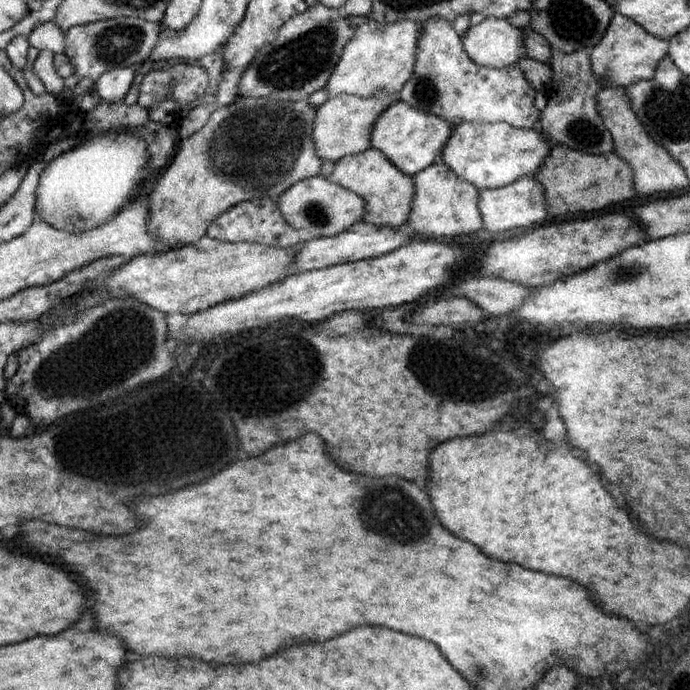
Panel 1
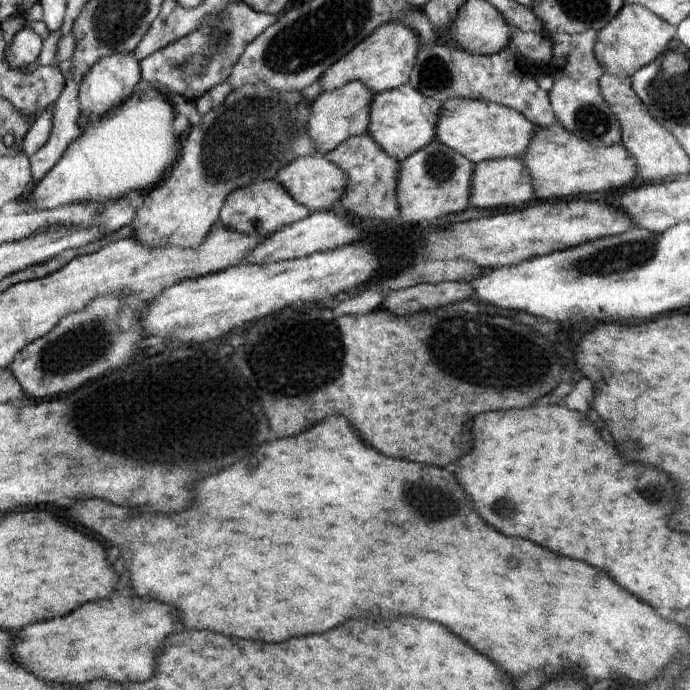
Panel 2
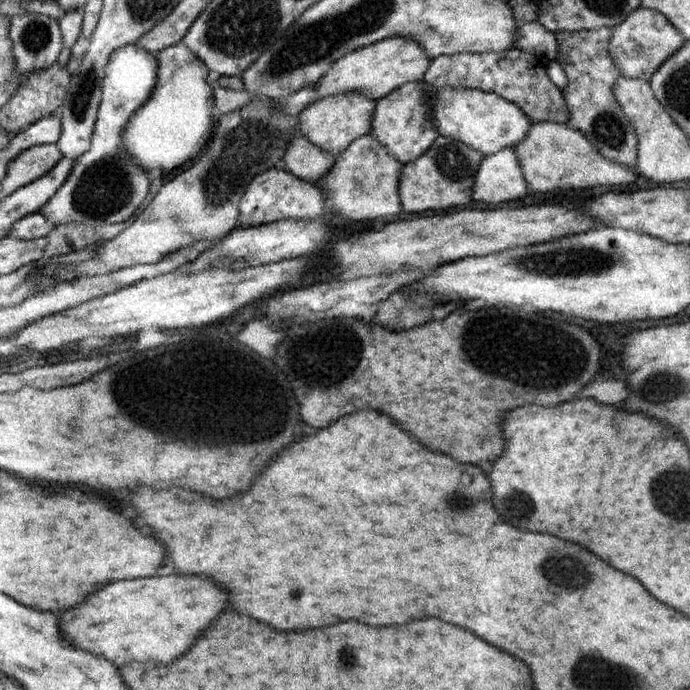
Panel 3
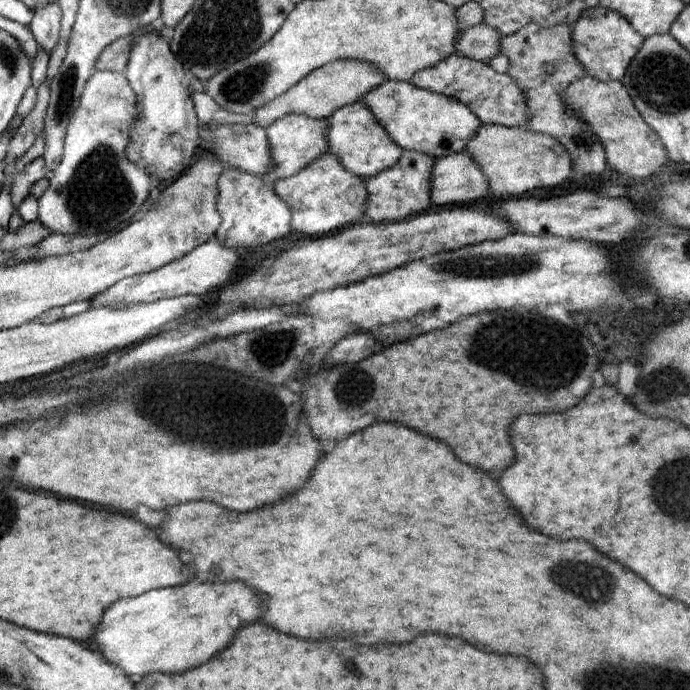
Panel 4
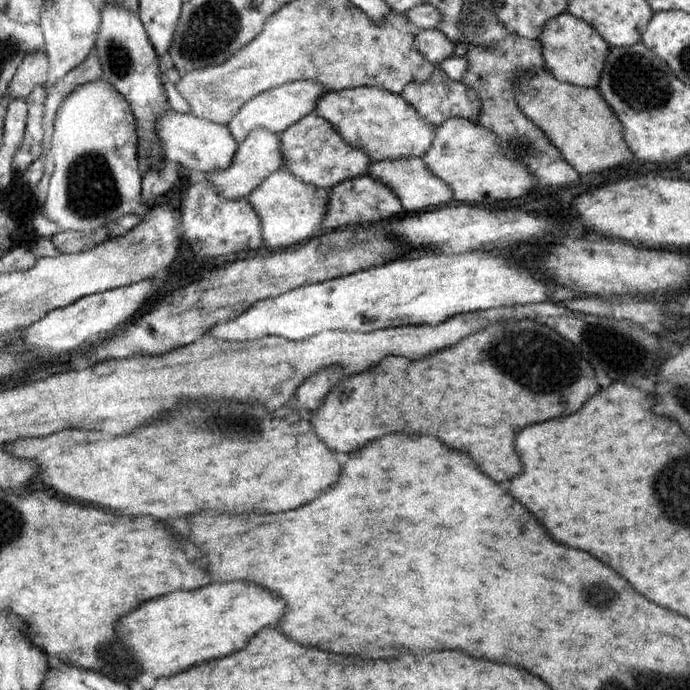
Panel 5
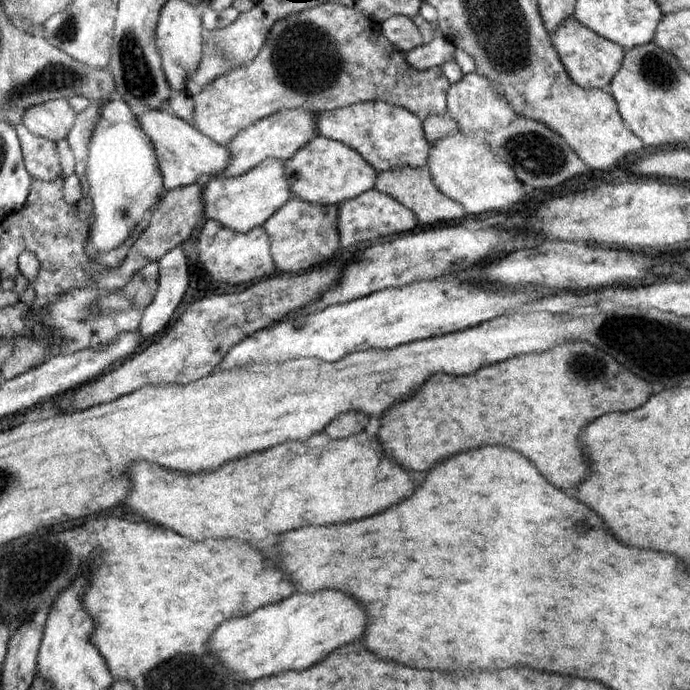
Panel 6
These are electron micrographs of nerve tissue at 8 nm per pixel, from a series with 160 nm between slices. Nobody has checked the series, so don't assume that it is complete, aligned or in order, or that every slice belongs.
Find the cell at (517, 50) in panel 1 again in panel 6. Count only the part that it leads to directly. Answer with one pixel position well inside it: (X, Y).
(327, 58)

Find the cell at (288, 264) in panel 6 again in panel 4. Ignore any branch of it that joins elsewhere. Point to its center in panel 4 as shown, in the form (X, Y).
(326, 197)

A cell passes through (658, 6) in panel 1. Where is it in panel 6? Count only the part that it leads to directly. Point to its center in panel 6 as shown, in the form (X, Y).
(616, 7)

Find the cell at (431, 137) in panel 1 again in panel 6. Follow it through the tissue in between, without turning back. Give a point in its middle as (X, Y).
(325, 172)

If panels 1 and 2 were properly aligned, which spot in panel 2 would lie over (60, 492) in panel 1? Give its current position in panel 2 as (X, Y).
(67, 467)

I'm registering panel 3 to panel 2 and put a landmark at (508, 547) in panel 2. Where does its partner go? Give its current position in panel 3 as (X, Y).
(516, 544)

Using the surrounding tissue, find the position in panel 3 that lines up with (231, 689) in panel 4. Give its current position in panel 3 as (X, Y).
(234, 676)

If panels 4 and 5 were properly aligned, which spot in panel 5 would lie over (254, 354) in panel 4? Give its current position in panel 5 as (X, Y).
(238, 363)

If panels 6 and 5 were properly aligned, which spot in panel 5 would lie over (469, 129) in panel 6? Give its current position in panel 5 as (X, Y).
(444, 119)

